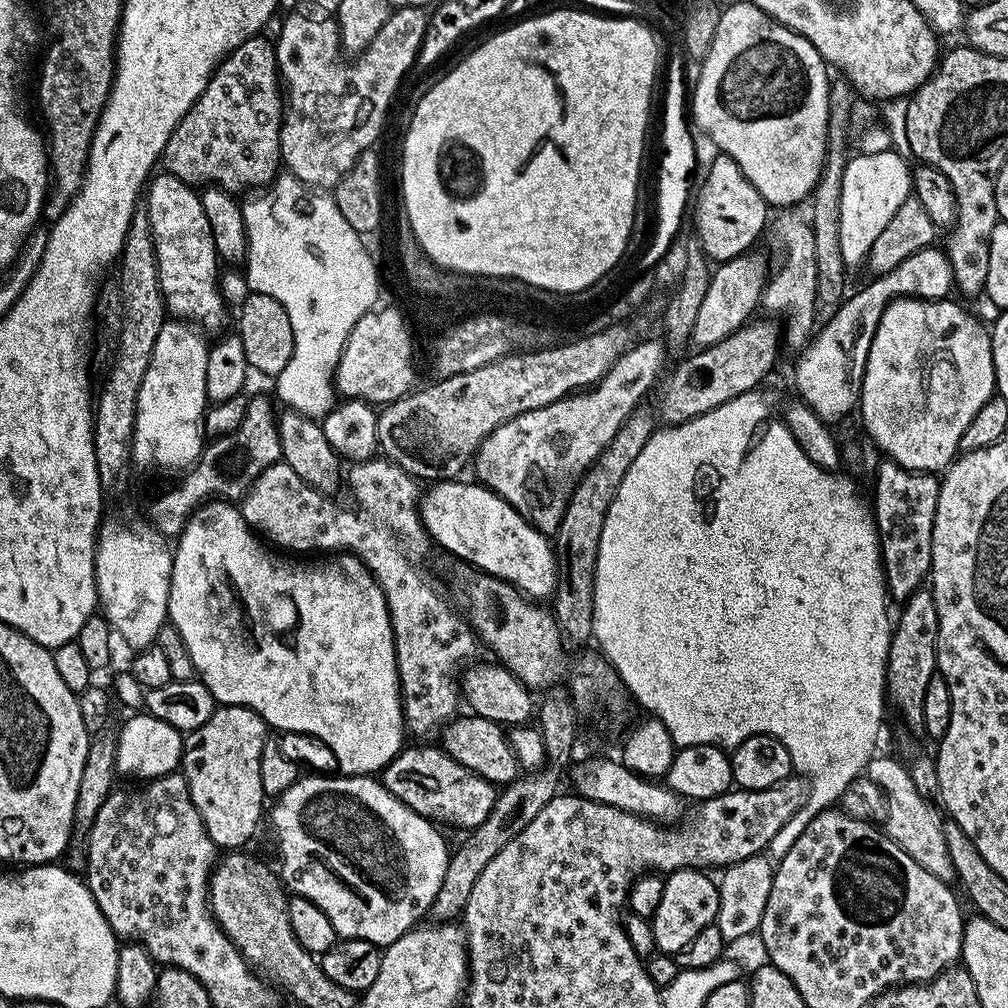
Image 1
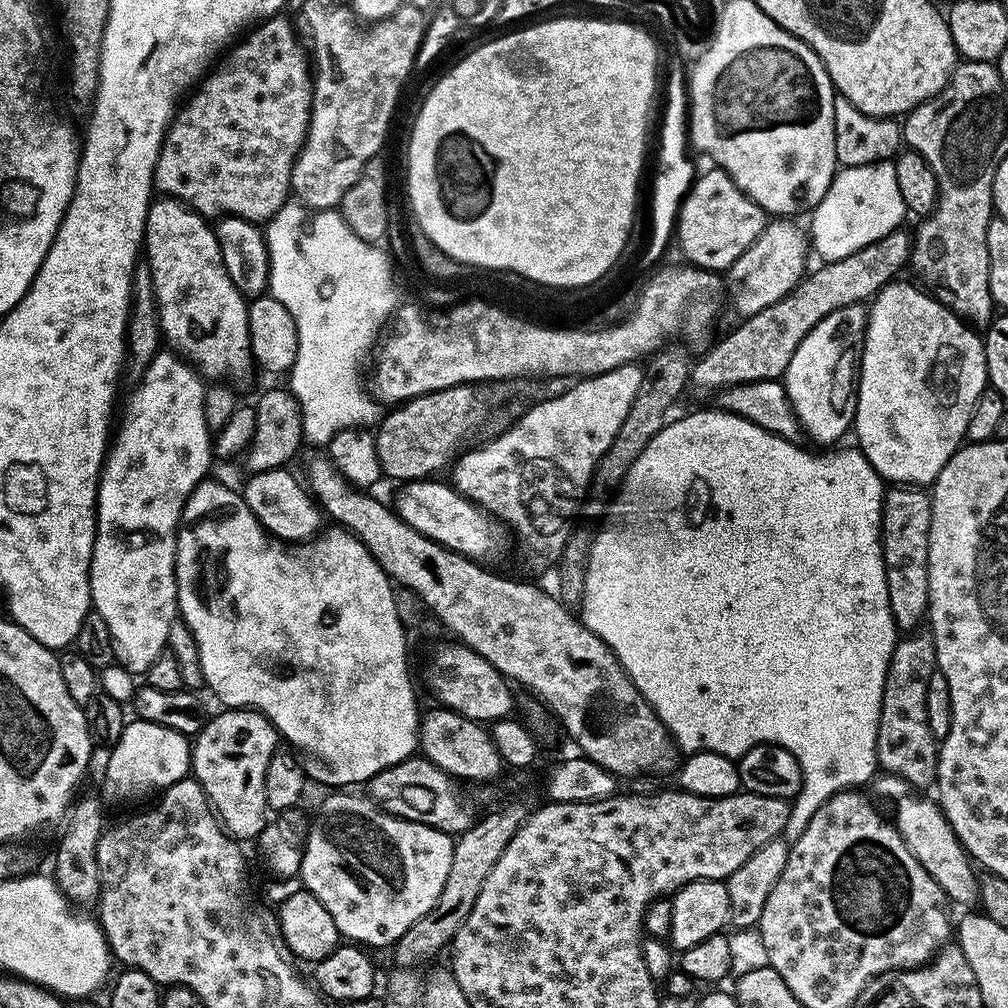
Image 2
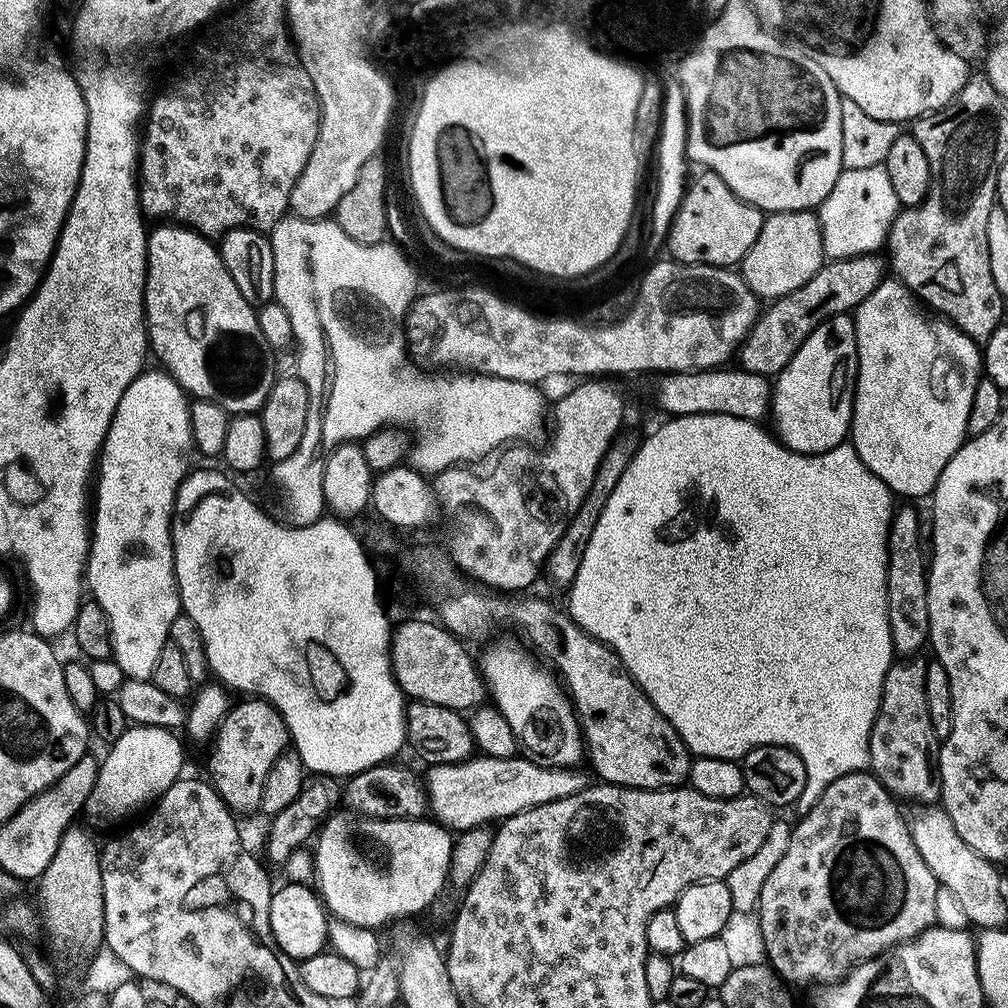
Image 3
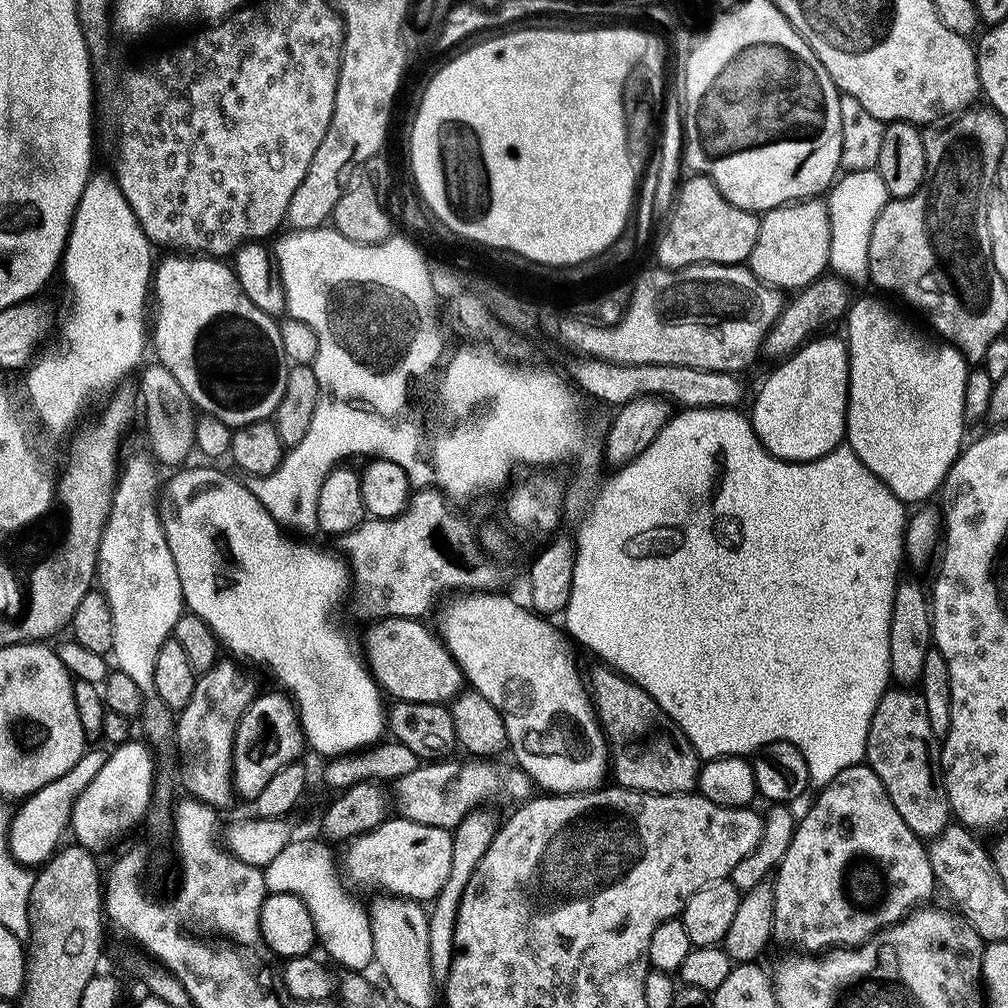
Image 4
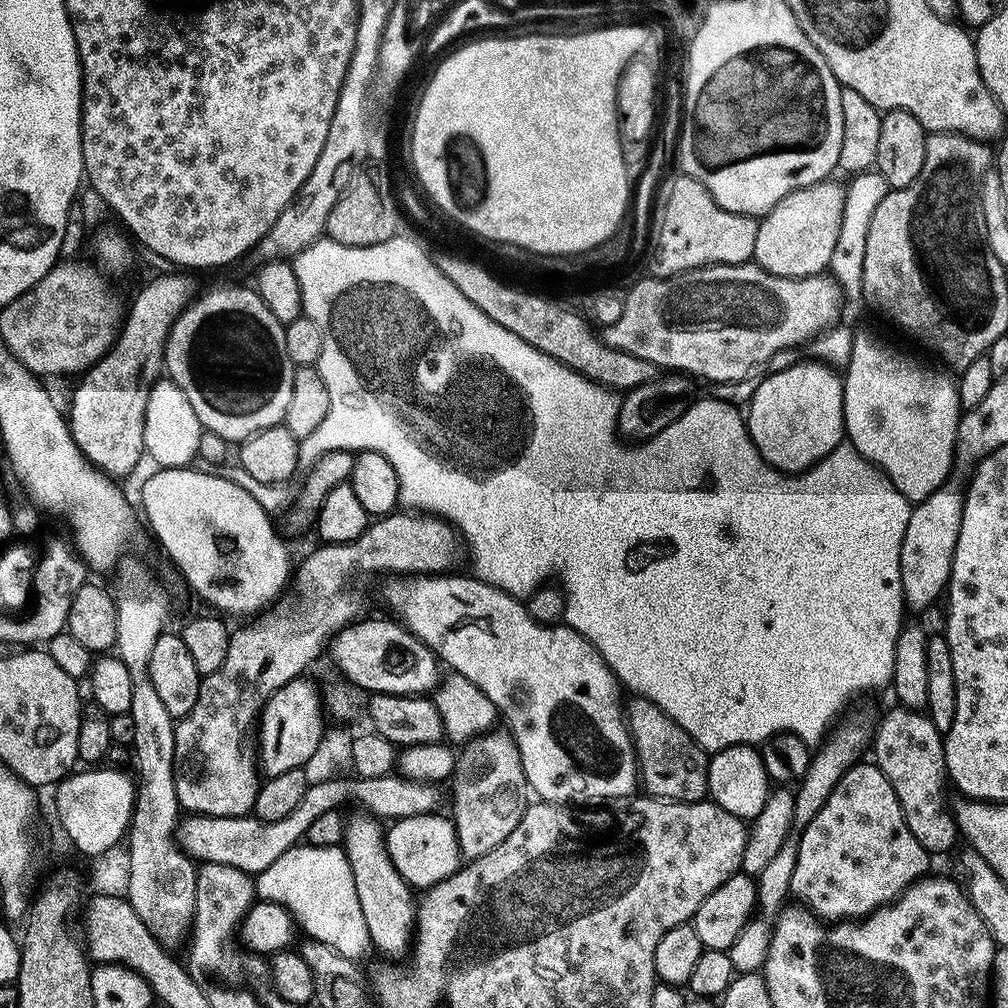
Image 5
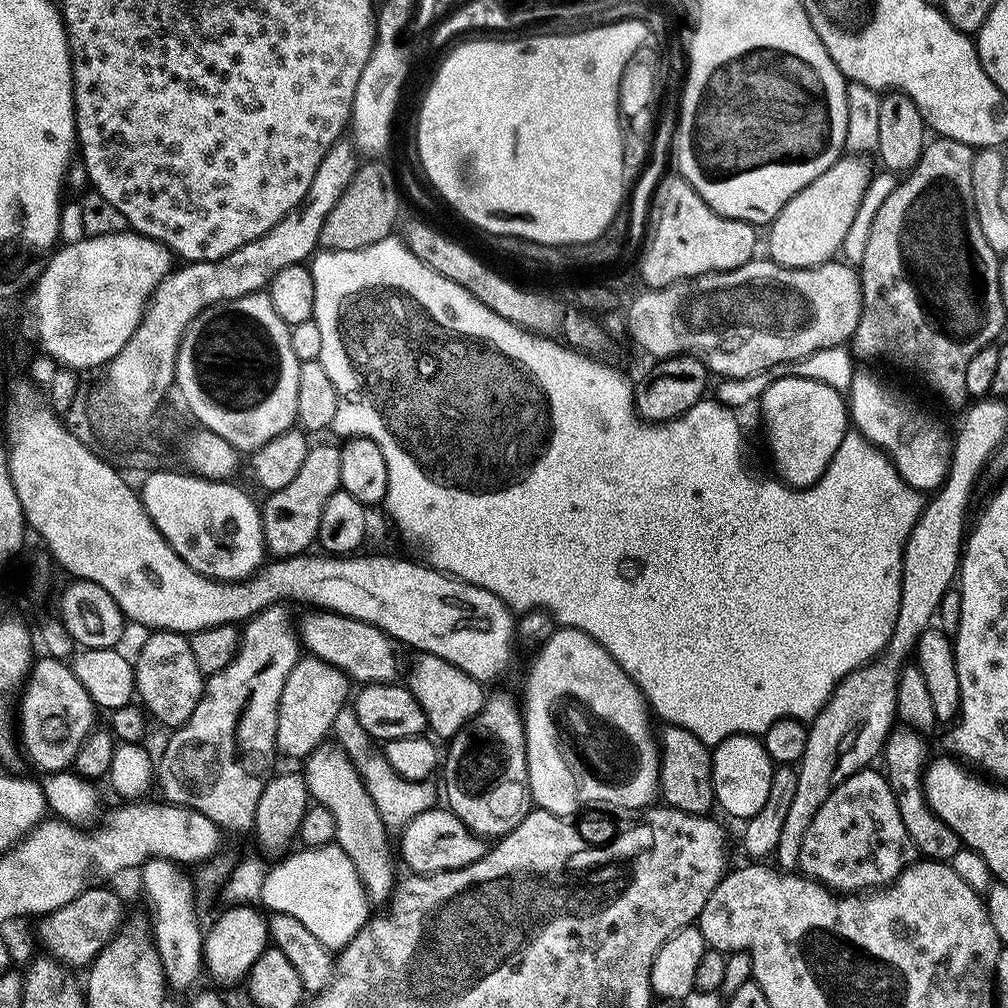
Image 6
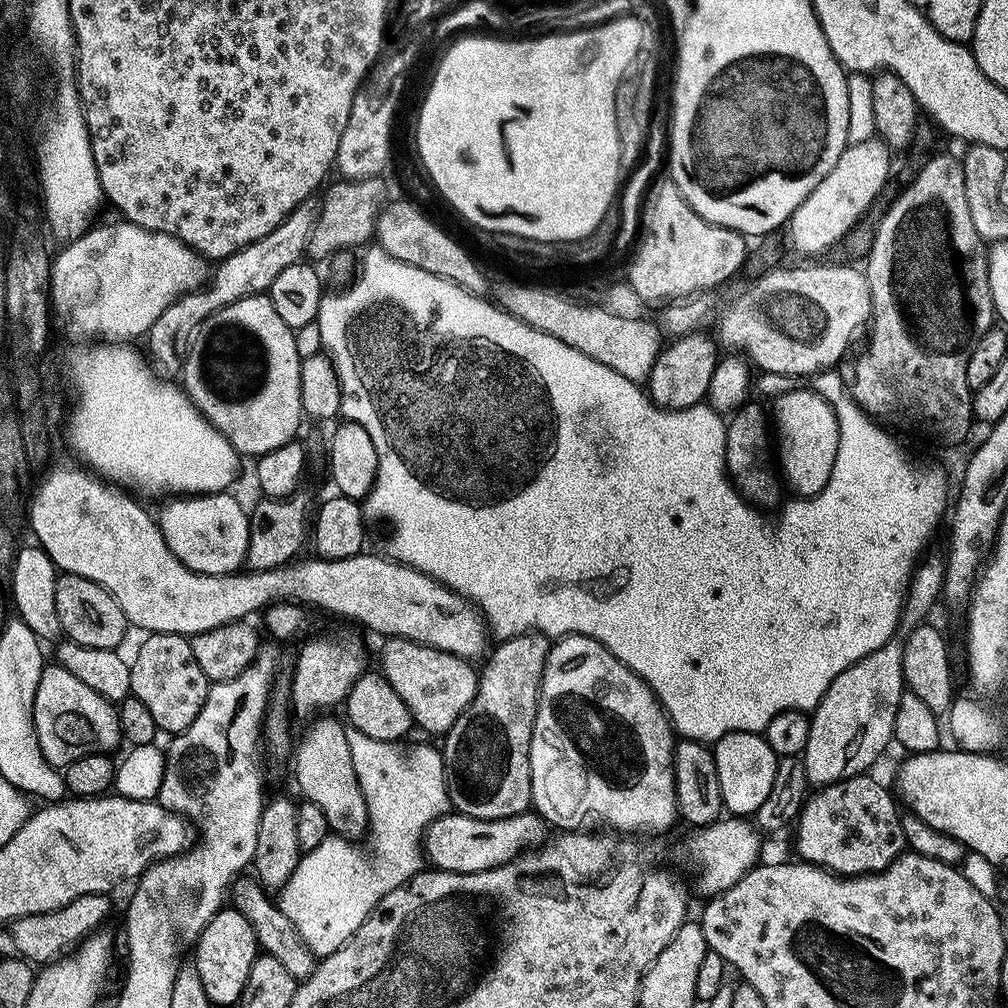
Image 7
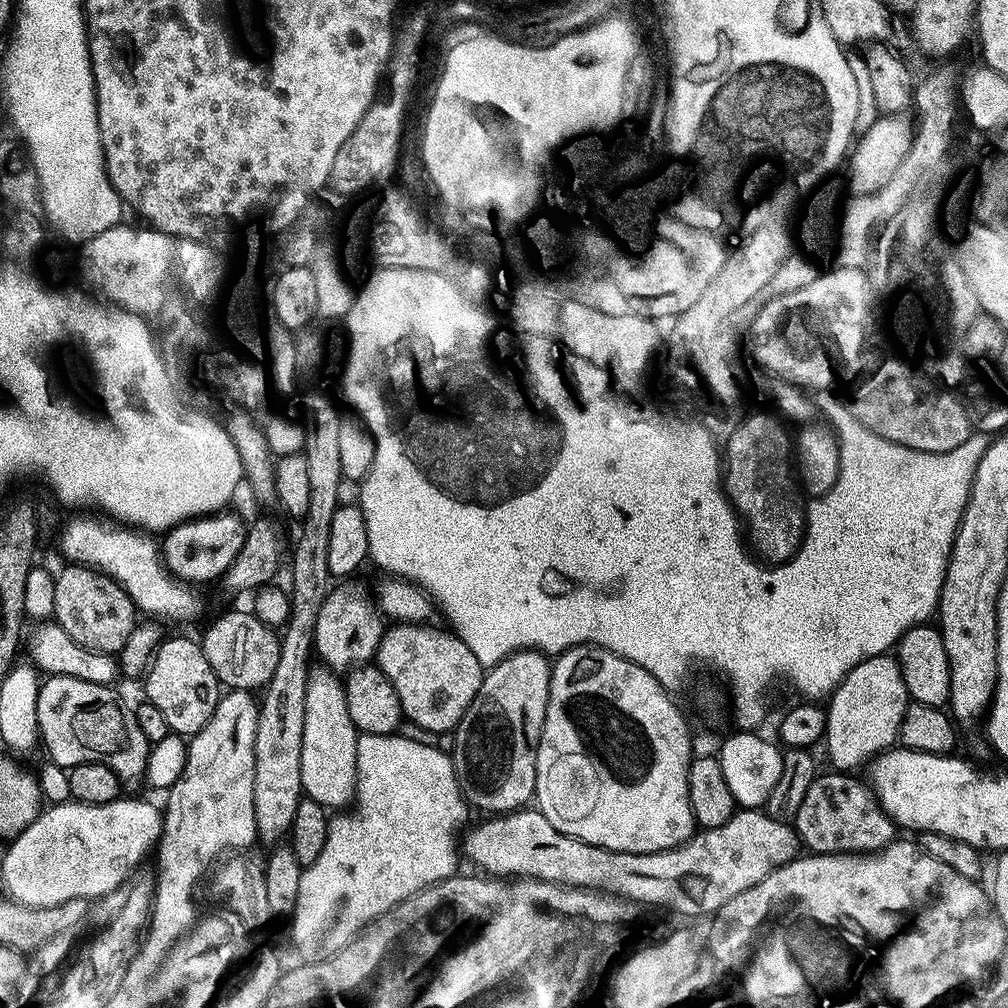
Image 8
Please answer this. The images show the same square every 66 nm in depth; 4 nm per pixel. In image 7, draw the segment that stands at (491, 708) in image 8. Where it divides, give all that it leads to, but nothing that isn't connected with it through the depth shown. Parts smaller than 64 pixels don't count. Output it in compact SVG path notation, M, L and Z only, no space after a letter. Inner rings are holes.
M530 630L499 641L497 645L484 668L481 667L479 671L474 698L445 735L446 742L444 748L442 747L451 807L459 815L476 817L479 820L501 820L531 809L530 738L540 699L541 679L544 677L545 662L552 640L541 631Z

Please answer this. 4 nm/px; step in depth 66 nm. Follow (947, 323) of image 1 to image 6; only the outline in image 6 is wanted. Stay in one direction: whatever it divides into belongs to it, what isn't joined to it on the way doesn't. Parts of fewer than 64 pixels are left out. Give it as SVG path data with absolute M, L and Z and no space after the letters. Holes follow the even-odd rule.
M862 370L855 373L846 393L846 403L851 423L855 427L857 424L862 435L887 454L910 487L921 494L928 494L944 483L948 477L948 463L952 461L952 440L938 417L915 408L894 389L887 388L878 377Z

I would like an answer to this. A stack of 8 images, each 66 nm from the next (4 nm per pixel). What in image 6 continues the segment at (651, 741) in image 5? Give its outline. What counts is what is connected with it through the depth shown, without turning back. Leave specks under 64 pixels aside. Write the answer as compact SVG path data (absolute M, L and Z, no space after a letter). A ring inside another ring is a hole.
M668 724L658 732L660 749L660 791L663 803L677 808L686 814L699 816L711 813L716 804L715 790L712 785L712 752L690 730L682 730L676 724Z

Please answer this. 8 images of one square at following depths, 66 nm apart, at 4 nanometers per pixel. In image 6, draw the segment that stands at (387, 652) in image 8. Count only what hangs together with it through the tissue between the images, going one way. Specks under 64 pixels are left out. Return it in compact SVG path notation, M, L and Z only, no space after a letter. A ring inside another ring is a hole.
M420 654L415 658L417 660L408 672L406 687L416 696L418 706L422 706L431 735L441 736L444 742L448 742L462 730L465 723L474 719L483 710L486 693L480 689L483 688L481 681L466 675L461 668L442 658L427 654Z

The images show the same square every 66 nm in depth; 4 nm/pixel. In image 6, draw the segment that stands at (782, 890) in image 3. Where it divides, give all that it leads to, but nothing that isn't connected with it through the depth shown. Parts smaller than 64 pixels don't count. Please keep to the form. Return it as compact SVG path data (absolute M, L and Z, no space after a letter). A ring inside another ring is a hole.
M867 766L838 785L826 798L826 802L818 807L802 841L799 871L837 894L863 894L891 884L903 868L913 863L917 855L910 834L906 834L906 826L902 826L902 814L898 814L894 790L890 790L888 778L883 771L876 769L875 772L874 769Z

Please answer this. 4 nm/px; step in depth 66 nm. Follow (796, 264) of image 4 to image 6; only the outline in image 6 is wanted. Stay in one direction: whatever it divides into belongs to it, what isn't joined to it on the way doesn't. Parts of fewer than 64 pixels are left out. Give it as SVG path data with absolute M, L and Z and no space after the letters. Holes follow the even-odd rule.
M849 154L835 160L825 172L814 178L814 182L810 182L810 186L798 190L798 194L782 206L767 229L767 255L774 263L781 264L783 268L813 268L829 263L841 251L843 239L874 175L866 161L859 155Z

